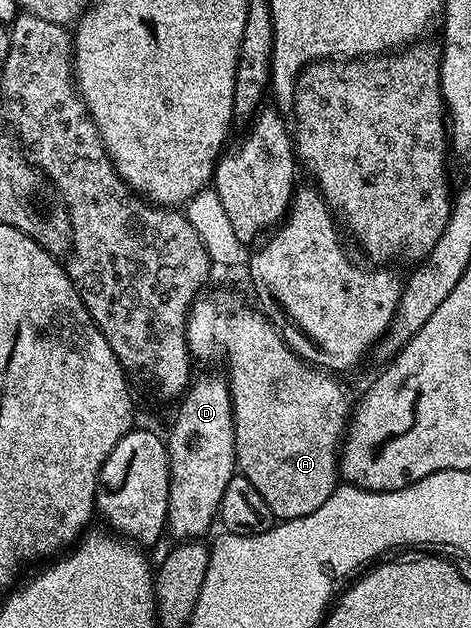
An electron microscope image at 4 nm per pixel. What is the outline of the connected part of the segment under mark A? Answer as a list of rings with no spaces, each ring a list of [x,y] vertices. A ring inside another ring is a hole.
[[[209,293],[199,296],[190,308],[186,338],[191,358],[206,361],[217,355],[218,345],[222,345],[226,352],[226,365],[230,368],[230,398],[234,404],[237,472],[260,491],[275,520],[291,521],[312,515],[316,507],[328,503],[340,484],[340,442],[350,424],[352,397],[350,401],[349,391],[334,378],[337,376],[333,372],[311,367],[296,356],[265,312],[241,305],[230,293]]]

